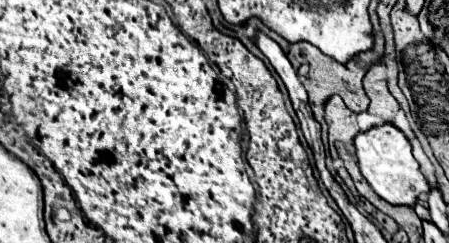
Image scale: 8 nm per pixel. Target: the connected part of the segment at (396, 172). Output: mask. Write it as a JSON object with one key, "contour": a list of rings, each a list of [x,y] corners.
{"contour":[[[384,123],[384,125],[372,127],[364,133],[358,133],[354,139],[354,145],[356,145],[358,165],[360,165],[364,179],[388,203],[392,203],[392,205],[414,205],[418,195],[430,191],[430,185],[424,179],[420,165],[412,155],[410,141],[392,123]]]}

